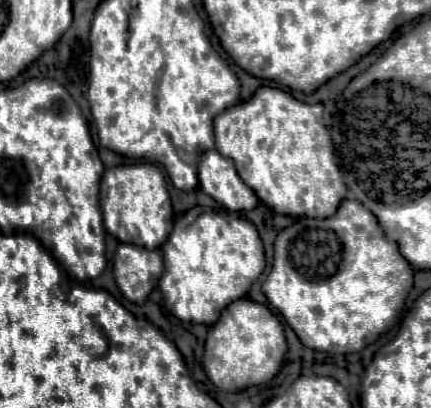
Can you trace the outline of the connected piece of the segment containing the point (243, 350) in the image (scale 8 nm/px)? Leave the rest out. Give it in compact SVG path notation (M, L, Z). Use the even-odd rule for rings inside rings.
M238 299L230 303L216 325L208 333L208 361L204 349L204 371L210 381L222 391L242 391L252 385L270 381L284 359L286 337L284 327L272 311L252 299Z

